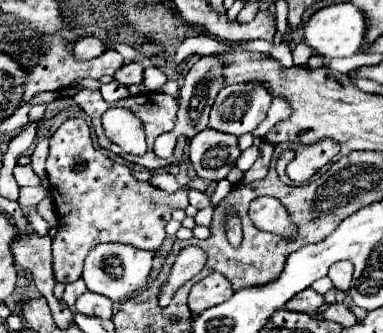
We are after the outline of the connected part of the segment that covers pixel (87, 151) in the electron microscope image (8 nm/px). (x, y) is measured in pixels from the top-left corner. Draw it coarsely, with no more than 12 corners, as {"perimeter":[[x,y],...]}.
{"perimeter":[[84,118],[50,138],[56,282],[102,242],[156,252],[184,190],[140,182]]}

